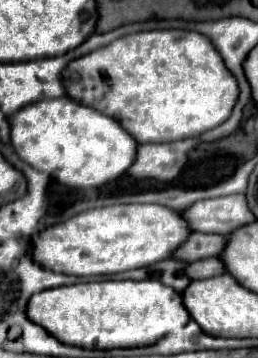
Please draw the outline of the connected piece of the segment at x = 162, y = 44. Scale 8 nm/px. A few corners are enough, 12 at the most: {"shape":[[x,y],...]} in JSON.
{"shape":[[155,29],[71,61],[73,101],[139,143],[231,117],[203,33]]}

